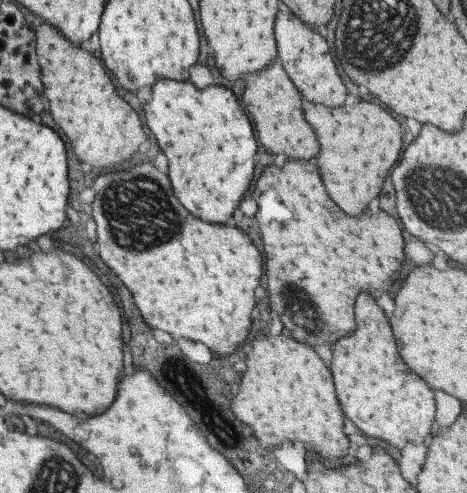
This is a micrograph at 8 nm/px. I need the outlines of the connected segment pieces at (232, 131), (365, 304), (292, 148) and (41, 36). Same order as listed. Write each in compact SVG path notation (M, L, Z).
M161 78L152 90L152 100L146 103L144 111L146 126L156 136L160 150L168 158L168 178L172 182L172 190L180 204L198 216L204 222L228 222L228 218L236 212L240 200L244 198L250 182L254 178L254 156L256 156L256 138L254 128L238 104L232 90L222 86L208 86L198 89L192 81L172 82Z
M360 294L356 300L356 322L358 330L338 340L332 348L332 376L344 416L366 436L384 440L398 450L408 442L421 444L432 434L430 428L434 426L436 410L434 392L404 366L386 316L368 294Z
M278 62L272 64L270 68L265 68L264 72L260 70L254 73L254 76L249 75L246 92L242 94L242 98L244 98L242 102L246 110L254 118L258 140L260 144L266 146L268 152L286 154L288 158L294 158L294 160L310 160L318 154L320 146L318 146L314 130L304 120L300 92L290 82L290 78L286 76L284 68Z
M44 22L35 32L36 54L42 73L43 92L50 101L50 112L58 126L68 136L80 162L92 168L120 168L146 142L140 116L114 90L114 84L104 66L92 58L92 53L81 49Z

